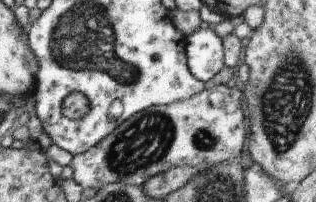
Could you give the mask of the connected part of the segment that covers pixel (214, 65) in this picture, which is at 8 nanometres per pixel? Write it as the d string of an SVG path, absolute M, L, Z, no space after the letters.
M199 29L185 37L186 68L200 82L211 79L223 66L221 38L212 30Z

